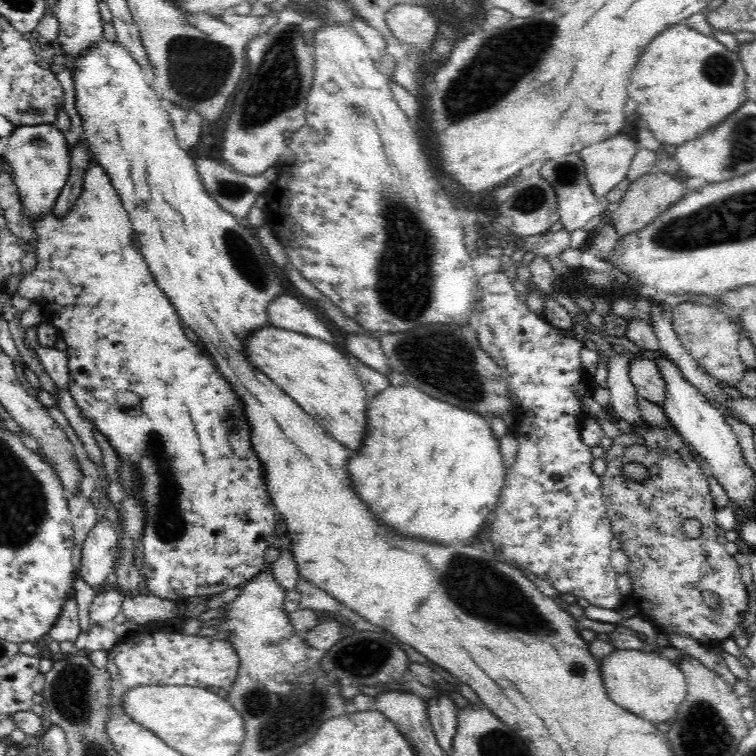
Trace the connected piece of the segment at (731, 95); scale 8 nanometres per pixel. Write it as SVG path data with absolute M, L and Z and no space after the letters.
M686 21L667 27L644 48L630 82L630 98L638 102L638 114L646 120L646 126L662 144L682 145L699 137L705 130L715 127L728 115L738 110L748 99L745 90L747 74L738 53L728 50L718 39L691 28Z

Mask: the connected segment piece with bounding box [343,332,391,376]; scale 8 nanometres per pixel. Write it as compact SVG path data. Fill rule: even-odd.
M368 332L362 335L348 335L343 350L355 356L366 366L388 376L391 366L383 353L380 337L372 337L372 335L368 335Z

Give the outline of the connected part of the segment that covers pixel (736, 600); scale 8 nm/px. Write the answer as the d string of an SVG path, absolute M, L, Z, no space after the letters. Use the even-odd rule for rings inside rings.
M650 425L636 426L632 432L616 436L611 448L603 457L607 462L607 469L601 476L602 497L614 536L631 560L627 575L633 584L632 595L636 602L634 611L648 620L659 632L675 632L708 647L715 647L741 632L738 626L742 624L748 612L748 591L742 581L740 564L734 559L734 555L730 555L724 549L723 540L720 540L716 532L717 508L710 495L710 485L706 481L708 474L704 473L704 467L692 459L690 450L689 443L675 427L660 429ZM629 462L644 464L649 472L649 479L628 479L622 472L622 467ZM687 518L696 518L700 521L702 534L698 538L688 538L683 531L683 524ZM705 593L714 593L720 599L720 606L714 610L708 608L703 601Z

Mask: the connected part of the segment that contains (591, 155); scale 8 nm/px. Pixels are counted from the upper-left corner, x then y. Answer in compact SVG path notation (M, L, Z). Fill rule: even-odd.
M617 134L580 150L587 179L602 199L612 187L626 179L632 158L640 145L626 134Z

